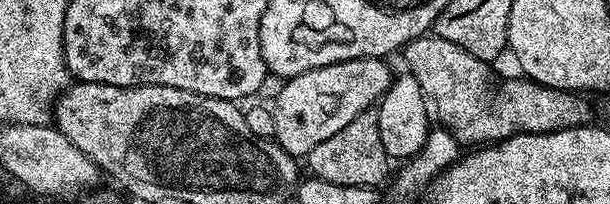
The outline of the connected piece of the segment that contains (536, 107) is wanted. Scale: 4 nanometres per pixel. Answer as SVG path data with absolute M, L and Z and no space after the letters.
M427 33L413 39L404 46L402 54L408 65L407 72L416 77L433 107L435 118L439 118L441 126L463 146L501 142L514 135L563 131L569 127L584 127L591 122L590 103L586 100L589 98L573 91L540 86L525 77L504 82L494 97L487 97L489 64L439 35Z

